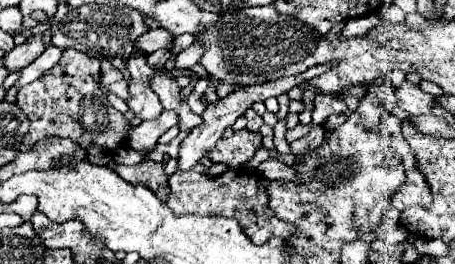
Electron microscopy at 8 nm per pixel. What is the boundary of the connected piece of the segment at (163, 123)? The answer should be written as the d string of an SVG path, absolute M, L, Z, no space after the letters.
M163 111L159 115L159 119L155 121L143 121L139 127L135 127L131 131L131 137L129 137L129 145L137 151L153 151L159 137L173 125L179 123L179 117L177 113L171 113L171 111Z

